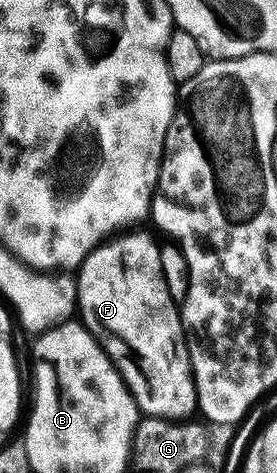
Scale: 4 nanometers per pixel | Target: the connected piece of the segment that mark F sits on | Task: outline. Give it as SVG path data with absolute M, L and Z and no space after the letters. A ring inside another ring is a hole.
M138 229L123 230L99 243L77 268L76 311L121 373L139 412L146 417L182 421L198 411L182 316L164 285L160 243L148 232L134 230Z

